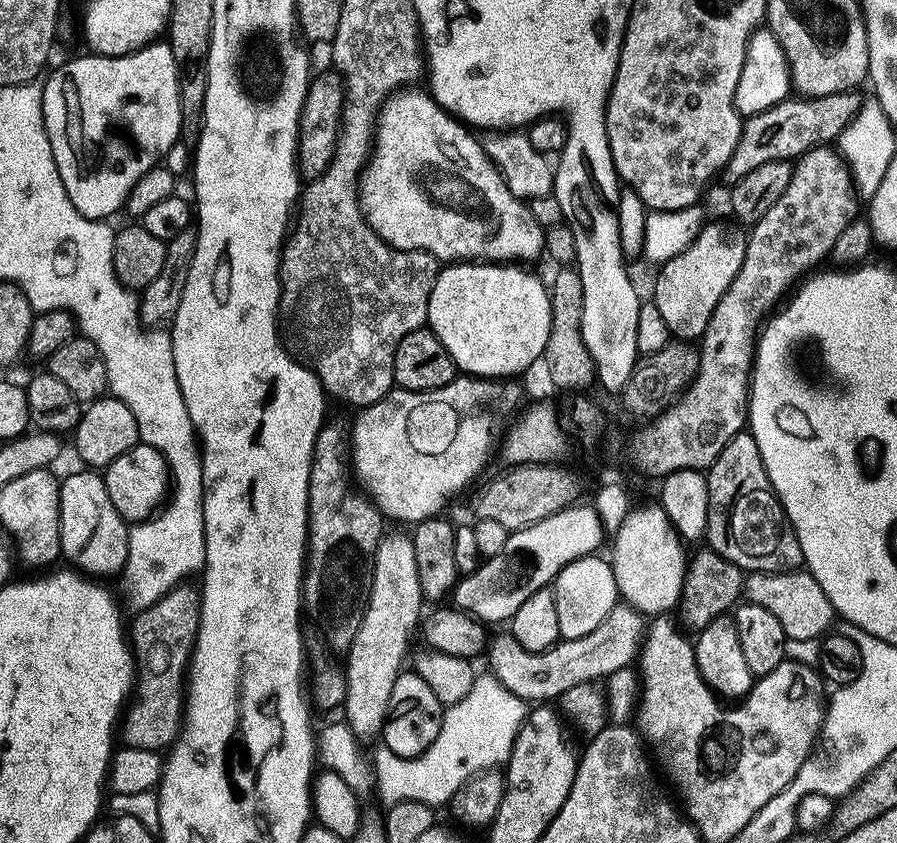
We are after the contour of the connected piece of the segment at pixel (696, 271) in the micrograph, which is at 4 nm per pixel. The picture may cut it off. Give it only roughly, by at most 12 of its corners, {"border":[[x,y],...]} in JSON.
{"border":[[705,223],[659,269],[654,303],[677,341],[703,341],[749,233]]}

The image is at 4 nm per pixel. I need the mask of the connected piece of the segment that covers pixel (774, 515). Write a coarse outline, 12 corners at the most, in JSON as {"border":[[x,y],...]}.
{"border":[[751,431],[706,475],[706,544],[745,574],[802,546]]}

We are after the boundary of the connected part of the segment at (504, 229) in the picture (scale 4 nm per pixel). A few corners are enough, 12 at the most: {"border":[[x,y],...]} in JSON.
{"border":[[427,91],[384,101],[364,221],[441,262],[528,262],[546,228]]}

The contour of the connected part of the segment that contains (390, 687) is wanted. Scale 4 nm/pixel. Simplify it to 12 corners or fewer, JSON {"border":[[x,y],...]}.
{"border":[[411,535],[378,546],[343,711],[384,731],[426,601]]}

